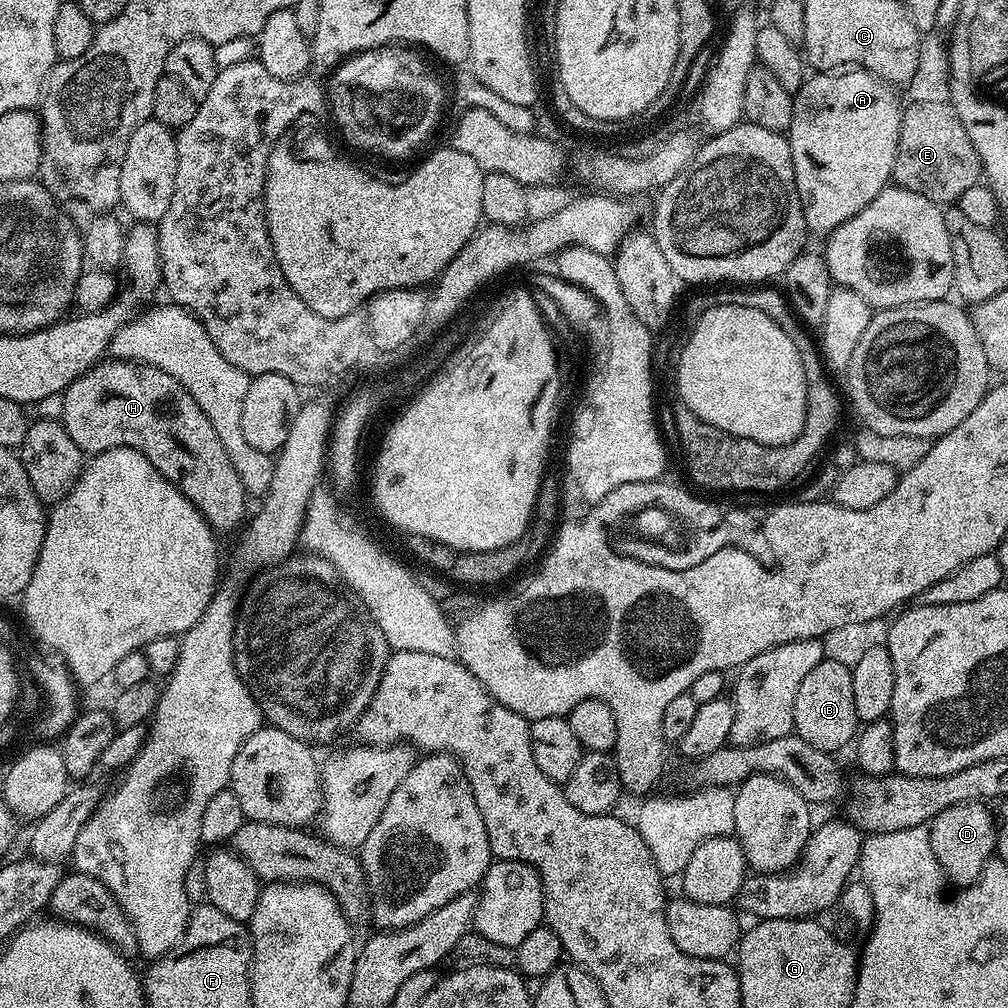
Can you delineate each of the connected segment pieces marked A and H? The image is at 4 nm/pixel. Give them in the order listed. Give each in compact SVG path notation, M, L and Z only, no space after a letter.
M833 70L830 72L821 72L812 74L805 79L805 82L794 94L792 101L792 121L787 130L788 145L790 146L790 154L794 162L794 178L796 179L796 189L798 190L798 198L802 202L802 210L806 218L806 226L809 233L827 234L832 232L838 226L842 226L842 222L846 222L850 218L854 218L854 214L858 214L858 210L866 210L866 206L870 206L870 202L874 202L874 198L878 198L878 194L883 188L889 187L892 180L892 171L894 170L894 158L898 150L898 138L900 137L900 123L904 117L904 108L900 100L896 97L897 89L891 84L886 84L877 76L863 70Z
M104 358L82 373L77 380L70 382L62 397L64 408L59 419L66 434L74 438L74 446L78 446L78 450L85 454L105 452L111 448L138 450L152 463L154 470L158 470L158 474L165 476L183 496L190 498L192 505L206 518L213 532L235 533L245 523L246 489L242 486L242 478L238 478L238 470L234 470L234 465L230 463L230 454L226 454L214 426L210 426L210 418L202 414L202 406L190 398L190 394L173 376L143 362Z

